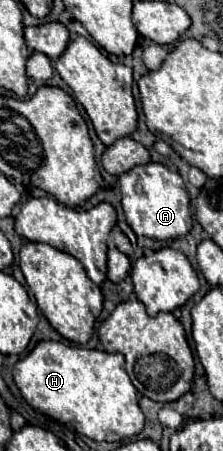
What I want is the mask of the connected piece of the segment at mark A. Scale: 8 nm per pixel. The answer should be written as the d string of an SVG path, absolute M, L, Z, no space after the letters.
M147 162L135 166L119 176L119 192L125 210L125 218L137 236L147 236L155 240L171 240L185 236L191 230L191 208L185 182L179 172L169 170L163 164Z

